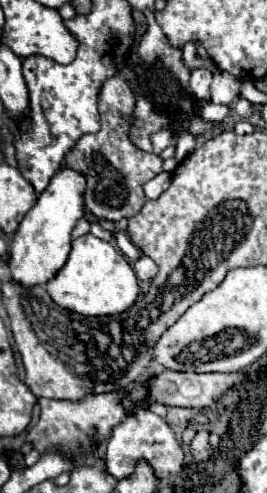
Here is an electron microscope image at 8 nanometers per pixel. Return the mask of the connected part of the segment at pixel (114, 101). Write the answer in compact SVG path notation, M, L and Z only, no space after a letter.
M110 77L102 83L98 95L100 131L82 135L78 143L66 153L66 167L76 169L86 177L84 207L98 219L118 221L136 215L146 203L142 185L162 171L162 159L154 153L144 153L128 141L128 117L134 111L134 93L120 77Z

